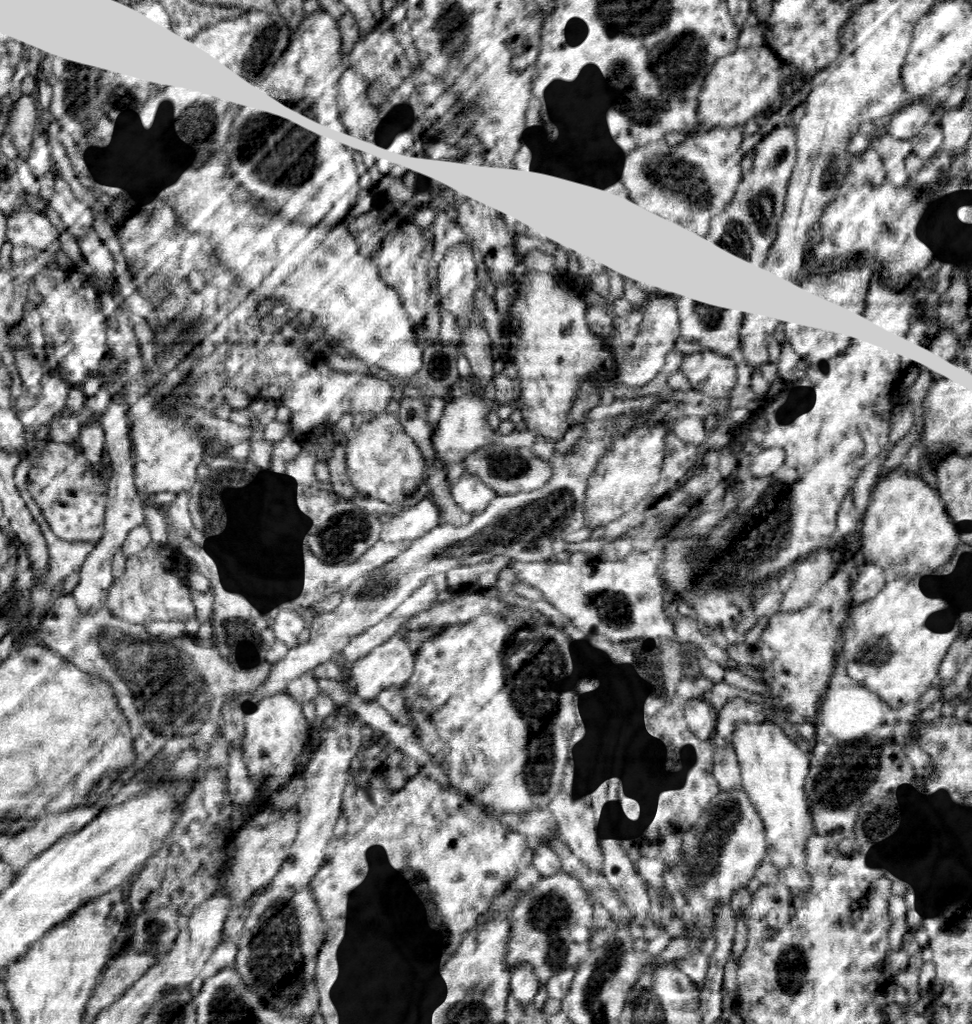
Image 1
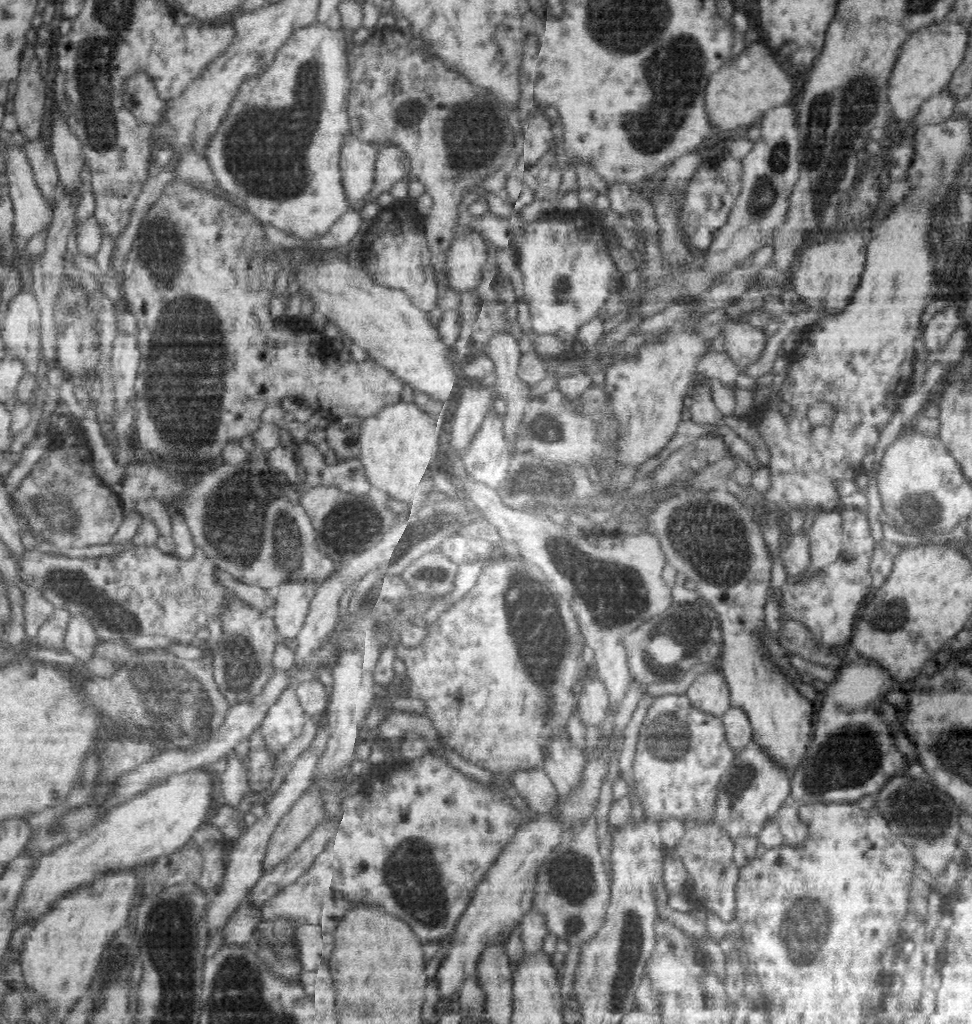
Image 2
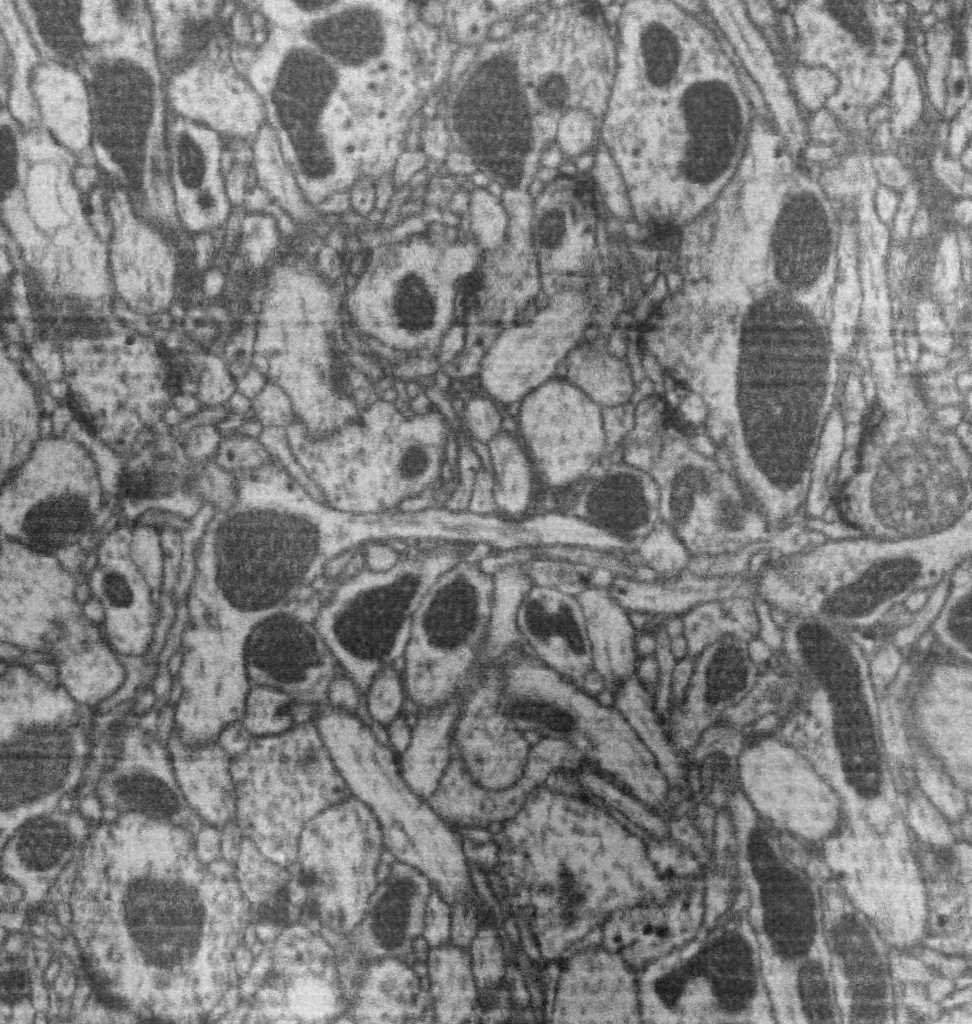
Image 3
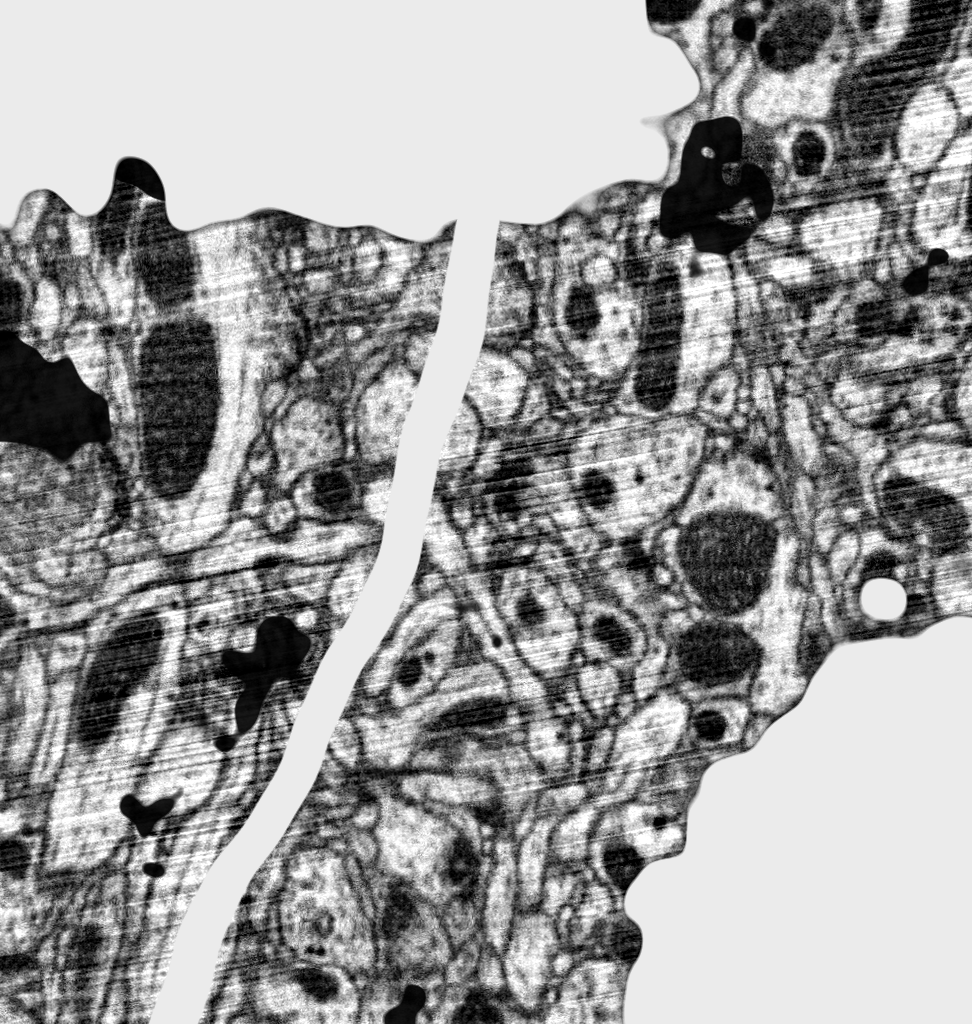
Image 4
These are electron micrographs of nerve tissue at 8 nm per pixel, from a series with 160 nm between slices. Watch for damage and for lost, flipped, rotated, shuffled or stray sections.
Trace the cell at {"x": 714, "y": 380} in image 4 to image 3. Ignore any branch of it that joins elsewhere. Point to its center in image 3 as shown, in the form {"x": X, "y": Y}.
{"x": 271, "y": 406}

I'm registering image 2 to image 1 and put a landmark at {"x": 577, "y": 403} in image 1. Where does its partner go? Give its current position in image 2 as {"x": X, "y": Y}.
{"x": 593, "y": 355}

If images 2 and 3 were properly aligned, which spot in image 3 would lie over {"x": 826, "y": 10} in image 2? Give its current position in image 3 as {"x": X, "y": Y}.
{"x": 150, "y": 29}

